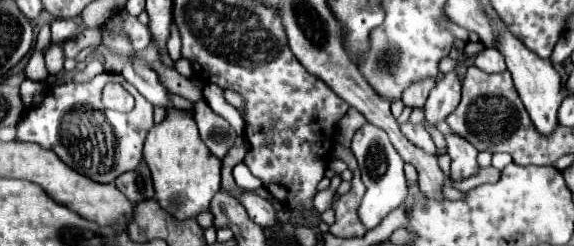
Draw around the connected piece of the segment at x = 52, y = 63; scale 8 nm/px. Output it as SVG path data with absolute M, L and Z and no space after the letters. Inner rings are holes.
M50 45L46 51L44 51L44 59L46 59L46 67L48 67L48 73L50 75L56 75L60 73L64 67L64 55L62 55L62 47L60 45Z

